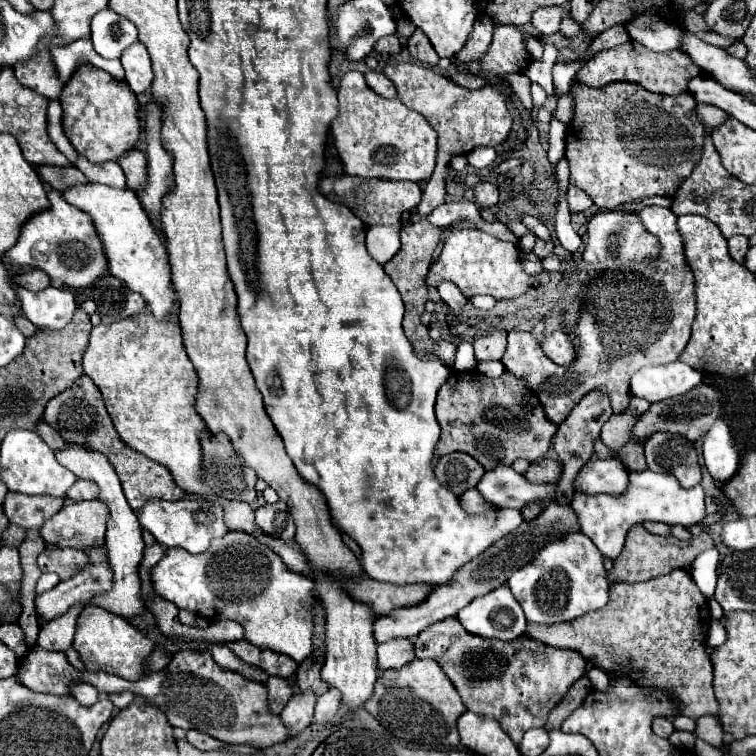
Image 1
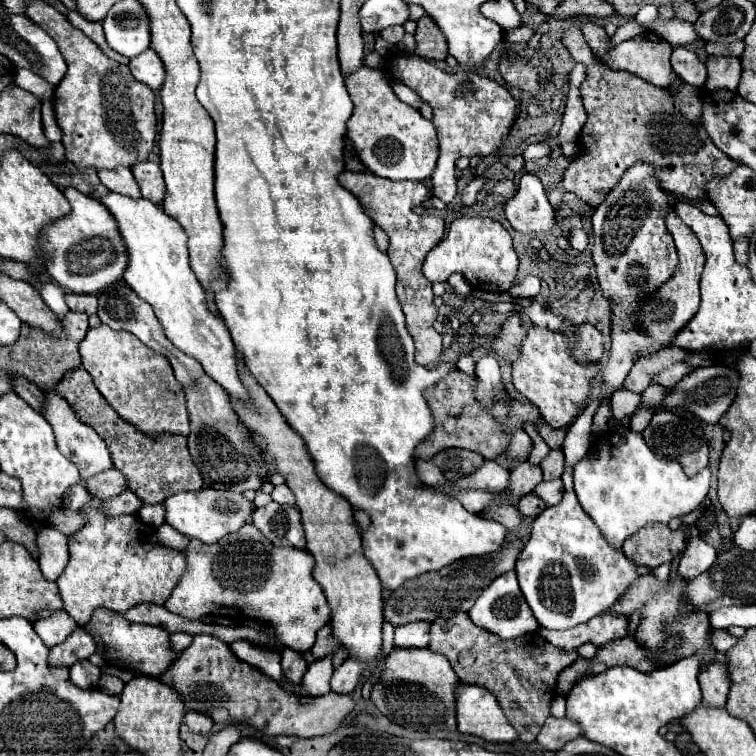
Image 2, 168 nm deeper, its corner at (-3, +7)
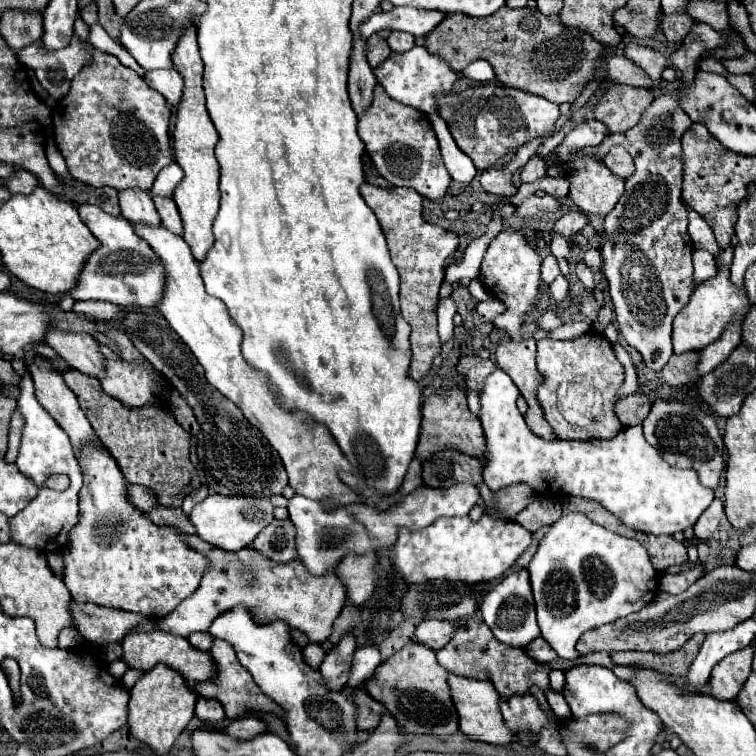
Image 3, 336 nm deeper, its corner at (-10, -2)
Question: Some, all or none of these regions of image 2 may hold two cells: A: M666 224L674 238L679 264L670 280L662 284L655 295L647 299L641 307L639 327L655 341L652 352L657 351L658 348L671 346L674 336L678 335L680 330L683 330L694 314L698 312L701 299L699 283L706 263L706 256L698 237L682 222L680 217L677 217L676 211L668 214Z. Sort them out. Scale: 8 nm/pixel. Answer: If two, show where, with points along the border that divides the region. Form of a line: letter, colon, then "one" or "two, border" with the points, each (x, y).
A: one

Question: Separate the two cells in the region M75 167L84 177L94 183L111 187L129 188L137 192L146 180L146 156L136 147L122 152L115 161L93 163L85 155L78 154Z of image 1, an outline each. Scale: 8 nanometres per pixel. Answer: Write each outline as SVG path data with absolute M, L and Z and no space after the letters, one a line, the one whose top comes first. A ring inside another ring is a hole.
M136 147L129 151L122 152L116 161L125 173L126 186L133 192L137 192L146 180L146 156Z
M78 154L74 164L89 181L111 187L126 187L125 173L116 160L93 163L85 155Z

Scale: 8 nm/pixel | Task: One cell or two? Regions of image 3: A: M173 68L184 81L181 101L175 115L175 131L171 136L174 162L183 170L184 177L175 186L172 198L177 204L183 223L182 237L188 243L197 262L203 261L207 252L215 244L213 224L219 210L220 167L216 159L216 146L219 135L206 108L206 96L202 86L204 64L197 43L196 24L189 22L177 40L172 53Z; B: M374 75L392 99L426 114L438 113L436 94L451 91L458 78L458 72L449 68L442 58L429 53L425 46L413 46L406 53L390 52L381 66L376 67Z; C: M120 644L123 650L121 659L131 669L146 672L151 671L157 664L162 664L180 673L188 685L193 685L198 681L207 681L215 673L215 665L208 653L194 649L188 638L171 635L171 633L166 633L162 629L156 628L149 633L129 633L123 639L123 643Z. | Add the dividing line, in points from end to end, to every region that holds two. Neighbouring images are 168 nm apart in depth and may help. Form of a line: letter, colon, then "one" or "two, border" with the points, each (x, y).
A: one
B: one
C: one

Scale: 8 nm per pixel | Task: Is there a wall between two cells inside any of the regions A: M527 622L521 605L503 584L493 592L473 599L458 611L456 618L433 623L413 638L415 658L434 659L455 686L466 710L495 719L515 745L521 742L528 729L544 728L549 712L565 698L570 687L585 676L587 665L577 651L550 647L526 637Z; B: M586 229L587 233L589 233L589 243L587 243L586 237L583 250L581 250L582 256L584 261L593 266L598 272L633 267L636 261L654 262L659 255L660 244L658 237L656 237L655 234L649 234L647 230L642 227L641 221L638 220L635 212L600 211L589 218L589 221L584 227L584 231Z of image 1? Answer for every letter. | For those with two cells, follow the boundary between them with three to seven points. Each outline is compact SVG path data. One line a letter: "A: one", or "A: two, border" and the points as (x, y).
A: two, border (456, 617), (465, 629), (478, 636), (512, 640), (524, 634)
B: one

